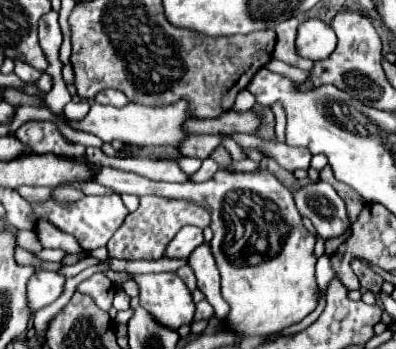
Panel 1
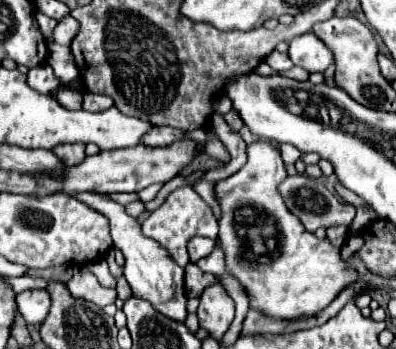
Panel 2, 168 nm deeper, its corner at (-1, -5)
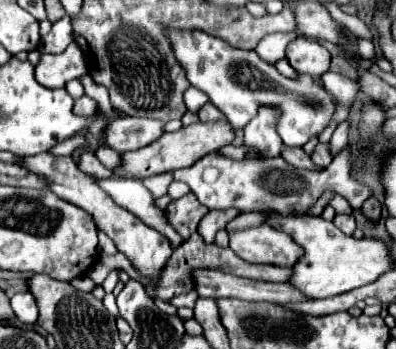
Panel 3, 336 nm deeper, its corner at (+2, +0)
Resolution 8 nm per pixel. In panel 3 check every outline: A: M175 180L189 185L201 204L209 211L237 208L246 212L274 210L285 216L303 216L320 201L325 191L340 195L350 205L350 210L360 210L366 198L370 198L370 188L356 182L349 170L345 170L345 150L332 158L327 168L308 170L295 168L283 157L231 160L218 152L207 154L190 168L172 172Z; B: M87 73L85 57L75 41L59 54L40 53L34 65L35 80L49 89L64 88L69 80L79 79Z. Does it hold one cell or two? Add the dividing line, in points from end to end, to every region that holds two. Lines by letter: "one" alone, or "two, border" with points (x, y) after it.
A: one
B: one

